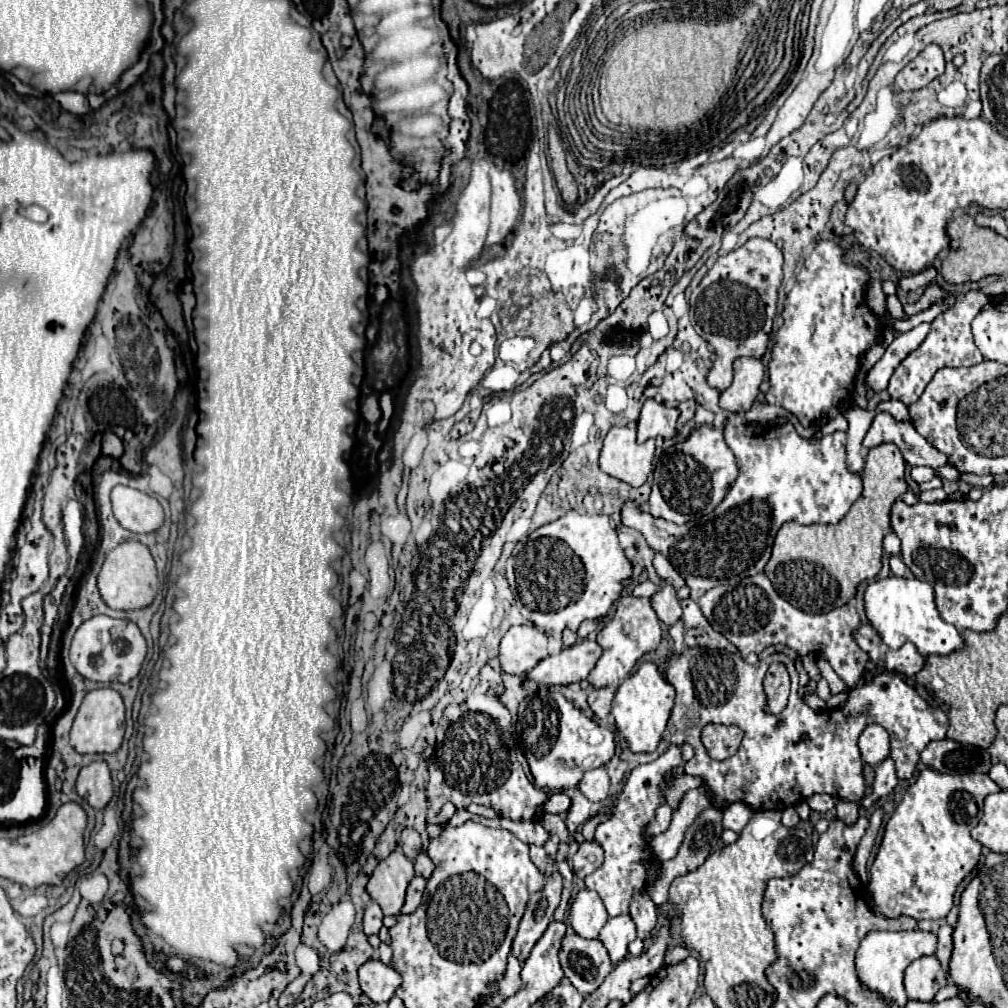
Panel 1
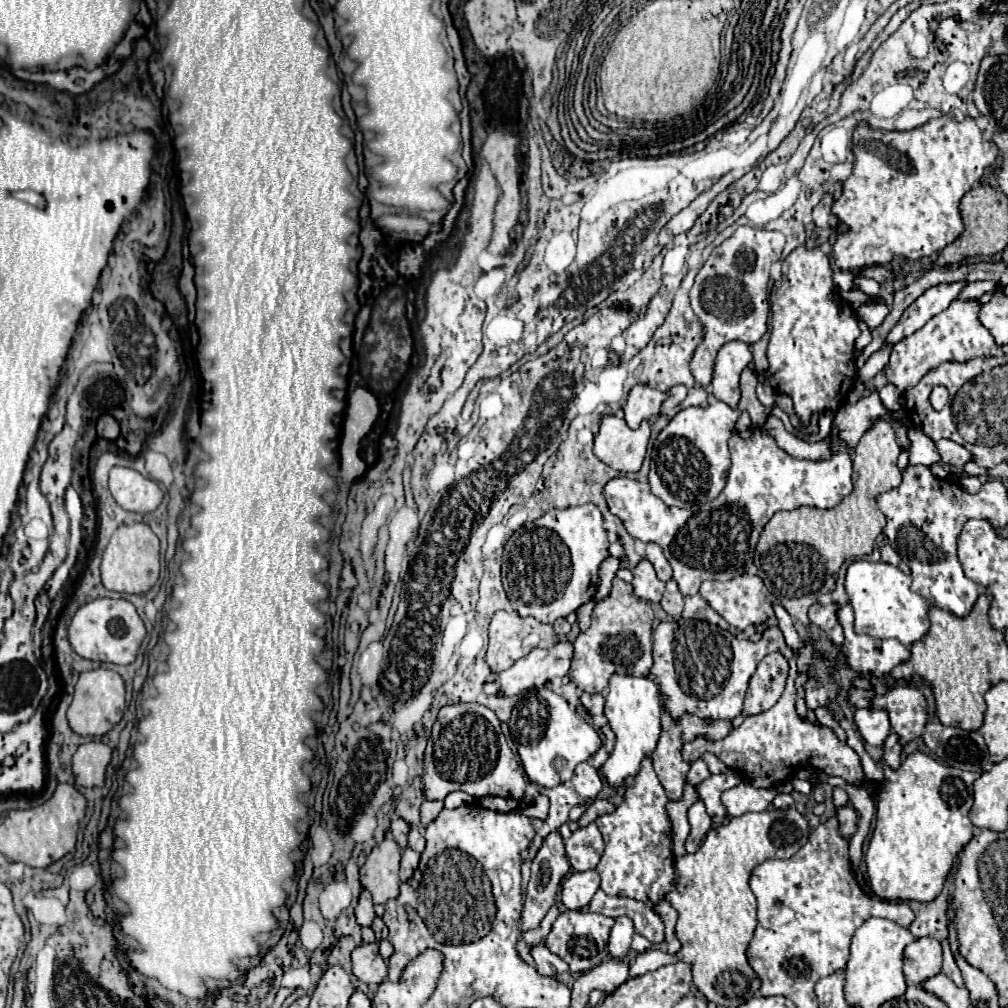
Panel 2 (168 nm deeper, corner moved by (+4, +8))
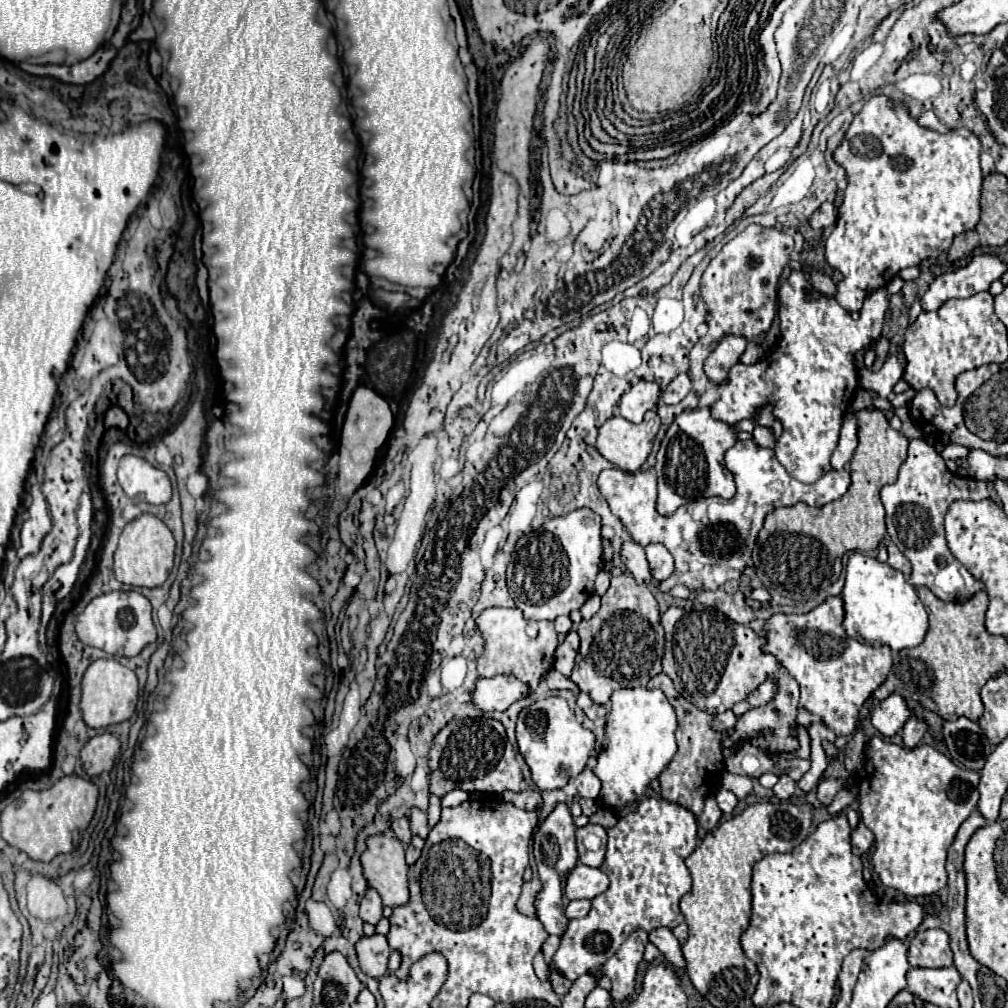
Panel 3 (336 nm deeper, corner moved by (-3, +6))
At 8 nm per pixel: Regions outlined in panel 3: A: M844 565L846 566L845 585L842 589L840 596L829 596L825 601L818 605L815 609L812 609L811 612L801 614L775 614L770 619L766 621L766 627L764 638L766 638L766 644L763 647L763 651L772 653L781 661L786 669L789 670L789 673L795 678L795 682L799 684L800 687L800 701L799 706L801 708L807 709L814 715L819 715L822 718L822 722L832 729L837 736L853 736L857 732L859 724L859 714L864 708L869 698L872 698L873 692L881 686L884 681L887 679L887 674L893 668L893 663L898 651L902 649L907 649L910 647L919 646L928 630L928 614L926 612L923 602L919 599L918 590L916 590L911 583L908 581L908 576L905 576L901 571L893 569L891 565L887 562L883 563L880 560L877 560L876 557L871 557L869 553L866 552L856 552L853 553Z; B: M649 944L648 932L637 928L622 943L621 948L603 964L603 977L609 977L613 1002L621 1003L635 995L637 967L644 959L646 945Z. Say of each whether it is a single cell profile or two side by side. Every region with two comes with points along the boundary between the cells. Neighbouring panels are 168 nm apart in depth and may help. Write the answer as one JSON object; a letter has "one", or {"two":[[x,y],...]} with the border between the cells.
{"A":{"two":[[840,595],[844,608],[844,630],[859,641],[874,645],[886,644],[895,654]]},"B":"one"}

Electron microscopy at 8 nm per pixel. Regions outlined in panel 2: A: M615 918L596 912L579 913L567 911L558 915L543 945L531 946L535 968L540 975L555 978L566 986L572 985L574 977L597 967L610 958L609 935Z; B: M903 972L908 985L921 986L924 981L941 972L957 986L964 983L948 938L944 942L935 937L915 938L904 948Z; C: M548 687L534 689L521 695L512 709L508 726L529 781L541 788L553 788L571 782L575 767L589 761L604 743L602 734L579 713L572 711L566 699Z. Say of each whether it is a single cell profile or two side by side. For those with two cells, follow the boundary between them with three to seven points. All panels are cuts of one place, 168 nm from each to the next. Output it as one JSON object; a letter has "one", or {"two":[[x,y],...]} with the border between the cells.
{"A":{"two":[[545,944],[566,963],[574,976]]},"B":{"two":[[941,942],[942,957],[942,971]]},"C":"one"}

